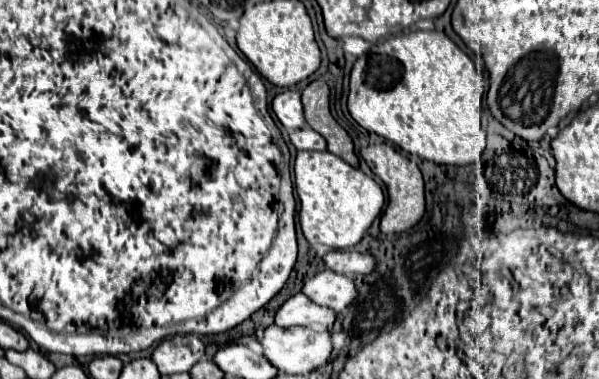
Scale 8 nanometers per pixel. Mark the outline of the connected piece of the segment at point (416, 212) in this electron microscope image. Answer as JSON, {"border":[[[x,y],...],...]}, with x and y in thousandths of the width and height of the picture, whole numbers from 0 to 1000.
{"border":[[[629,377],[603,393],[603,414],[616,435],[616,446],[643,483],[649,536],[643,562],[636,567],[636,615],[669,615],[686,604],[710,562],[710,509],[706,509],[706,467],[693,430],[686,430],[676,409],[669,409],[649,377]]]}

